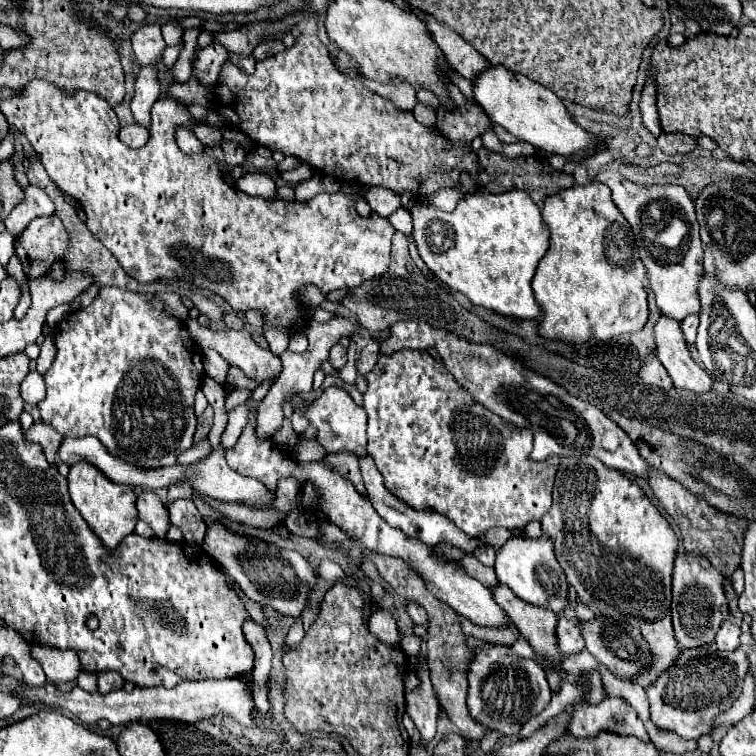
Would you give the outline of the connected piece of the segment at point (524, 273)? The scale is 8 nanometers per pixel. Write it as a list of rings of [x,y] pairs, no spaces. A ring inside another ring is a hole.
[[[477,191],[477,193],[469,193],[469,195],[461,197],[457,207],[451,213],[445,213],[445,211],[435,209],[435,207],[412,207],[411,213],[413,217],[413,239],[417,243],[417,251],[419,251],[421,259],[453,291],[459,291],[459,293],[467,295],[475,305],[493,309],[501,315],[519,317],[519,319],[537,319],[541,315],[541,309],[533,297],[531,279],[533,279],[533,273],[535,273],[541,257],[545,255],[545,251],[549,247],[549,229],[545,227],[545,223],[541,219],[541,211],[533,203],[533,199],[529,197],[527,191],[507,191],[501,195]],[[435,219],[449,223],[455,231],[453,245],[443,253],[431,251],[427,237],[425,237],[427,225]]]

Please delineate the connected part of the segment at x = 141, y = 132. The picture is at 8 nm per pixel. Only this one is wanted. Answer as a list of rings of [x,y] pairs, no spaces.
[[[127,125],[119,129],[119,139],[131,147],[131,149],[141,149],[149,141],[149,131],[143,125]]]

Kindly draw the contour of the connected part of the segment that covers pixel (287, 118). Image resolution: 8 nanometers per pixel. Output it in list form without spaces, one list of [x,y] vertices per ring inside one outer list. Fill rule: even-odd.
[[[304,20],[297,26],[301,37],[295,45],[257,63],[253,75],[243,73],[229,61],[223,65],[221,77],[225,83],[215,91],[215,109],[227,119],[229,125],[233,123],[255,143],[261,143],[271,151],[293,155],[321,173],[333,173],[339,181],[361,183],[365,187],[381,185],[397,195],[409,191],[413,197],[429,197],[443,187],[457,187],[463,171],[469,171],[471,177],[477,179],[477,155],[471,153],[469,145],[453,143],[437,129],[423,127],[415,121],[413,113],[397,109],[389,99],[367,89],[359,79],[339,73],[327,47],[317,37],[315,21]]]

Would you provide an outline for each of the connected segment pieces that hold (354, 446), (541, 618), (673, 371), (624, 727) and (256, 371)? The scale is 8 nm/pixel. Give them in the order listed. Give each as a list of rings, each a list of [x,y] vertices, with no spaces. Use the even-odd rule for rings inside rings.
[[[327,387],[317,399],[315,403],[311,403],[305,409],[309,423],[317,427],[317,441],[327,449],[327,453],[335,453],[335,451],[351,451],[359,457],[367,455],[365,445],[367,445],[367,413],[363,407],[355,405],[355,401],[351,399],[351,395],[341,389],[341,387]]]
[[[497,585],[493,589],[493,597],[497,605],[511,617],[511,623],[517,627],[517,631],[529,641],[535,655],[541,657],[541,665],[545,669],[555,669],[561,665],[561,653],[557,645],[557,613],[551,613],[551,609],[543,609],[537,605],[531,605],[527,601],[521,601],[507,589],[507,585]]]
[[[661,317],[655,325],[655,341],[657,357],[671,375],[675,387],[693,393],[707,393],[711,389],[711,375],[693,361],[677,321],[671,321],[671,317]]]
[[[605,697],[599,705],[579,705],[571,717],[569,729],[575,737],[595,737],[599,731],[633,735],[649,741],[643,721],[623,697]]]
[[[187,319],[187,329],[189,329],[189,335],[195,341],[195,345],[199,345],[201,349],[215,349],[225,361],[229,361],[231,365],[243,369],[249,377],[257,379],[259,383],[271,381],[275,377],[275,367],[281,367],[279,357],[273,355],[269,349],[261,349],[245,329],[241,329],[241,331],[235,331],[235,329],[213,331],[211,327],[199,325],[197,319]]]

